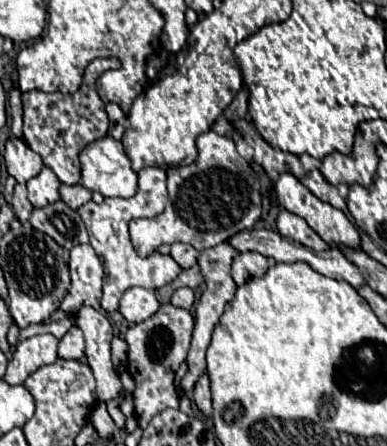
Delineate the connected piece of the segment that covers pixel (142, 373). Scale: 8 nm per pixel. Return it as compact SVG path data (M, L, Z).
M170 302L162 304L160 310L150 316L148 320L134 324L126 330L124 338L128 342L128 362L126 368L130 376L136 382L134 390L134 406L138 424L142 428L148 426L148 422L160 414L166 408L178 408L178 396L174 392L174 374L180 368L180 364L186 360L190 338L194 330L194 318L188 310L176 308Z

